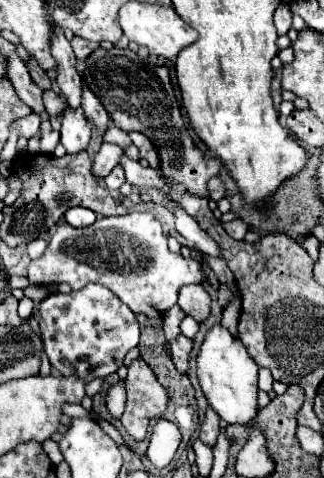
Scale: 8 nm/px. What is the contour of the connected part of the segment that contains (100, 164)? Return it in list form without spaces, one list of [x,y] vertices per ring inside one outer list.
[[[102,143],[100,151],[94,157],[94,165],[92,165],[92,173],[96,177],[106,177],[120,161],[120,157],[124,155],[124,149],[116,143]]]

